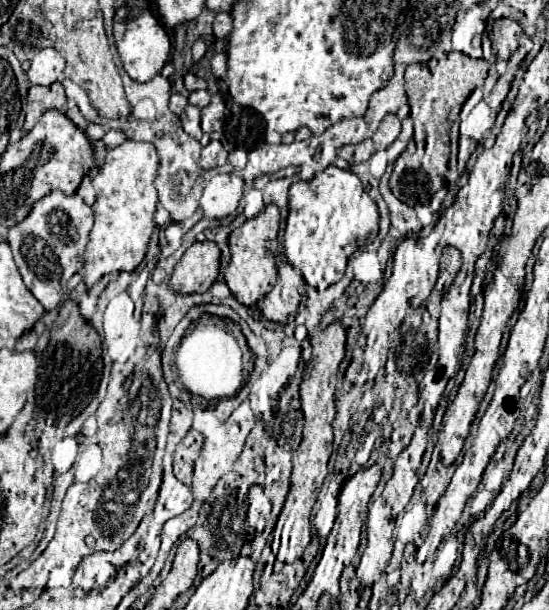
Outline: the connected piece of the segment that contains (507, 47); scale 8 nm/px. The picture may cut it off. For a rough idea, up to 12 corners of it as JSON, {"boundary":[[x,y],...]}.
{"boundary":[[495,20],[489,38],[497,60],[509,60],[523,30],[515,20]]}

